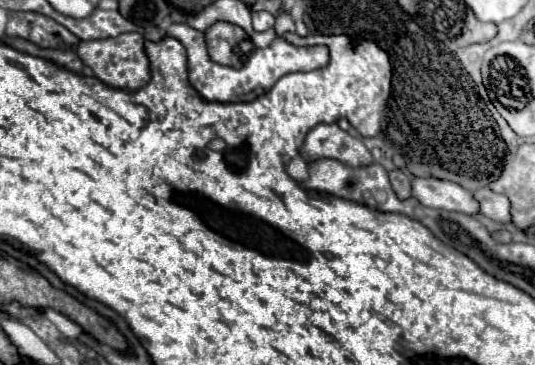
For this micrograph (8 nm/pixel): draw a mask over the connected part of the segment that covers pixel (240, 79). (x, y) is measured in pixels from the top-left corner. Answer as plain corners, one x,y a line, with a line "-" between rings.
171,24
167,28
167,34
183,42
183,46
187,48
187,72
191,86
197,90
199,96
213,102
251,102
265,94
281,76
291,72
324,68
325,62
329,62
329,49
326,46
297,47
289,44
285,38
277,36
267,48
255,48
251,54
247,54
243,58
241,68
221,66
209,60
205,32
199,32
189,24

